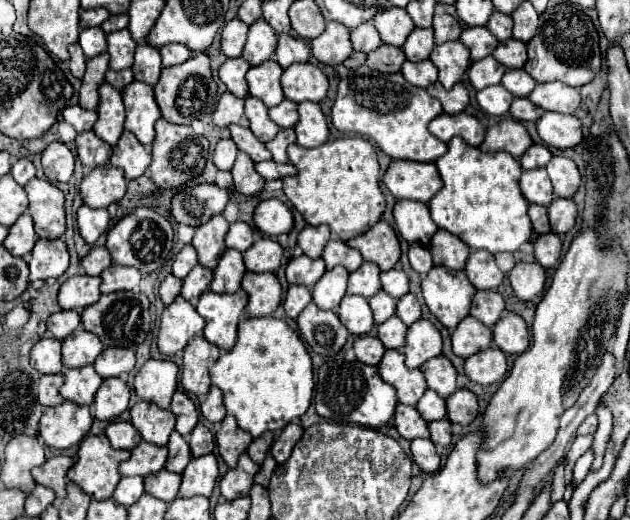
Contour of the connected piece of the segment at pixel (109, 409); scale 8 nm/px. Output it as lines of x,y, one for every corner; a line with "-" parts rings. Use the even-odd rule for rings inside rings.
106,378
94,398
94,416
98,420
116,420
130,400
130,388
120,378

